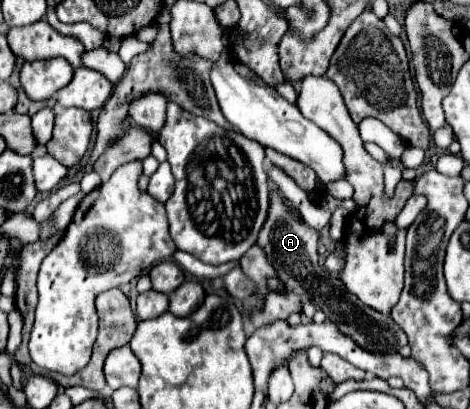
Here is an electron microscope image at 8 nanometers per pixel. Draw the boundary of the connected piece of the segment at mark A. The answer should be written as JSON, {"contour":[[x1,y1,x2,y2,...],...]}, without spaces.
{"contour":[[277,190,271,192,269,216,259,232,257,244,263,246,269,262,283,280,285,290,301,296,303,300,315,302,315,306,323,310,327,318,337,322,339,330,351,336,359,346,371,352,387,354,387,352,399,352,407,344,407,336,403,334,403,330,399,330,399,326,395,326,395,322,389,316,383,316,377,310,371,310,369,306,359,302,355,294,347,292,341,280,323,276,323,268,319,266,319,254,317,254,317,244,319,244,317,230,307,228,305,222,297,222,291,214,287,214,287,206]]}

